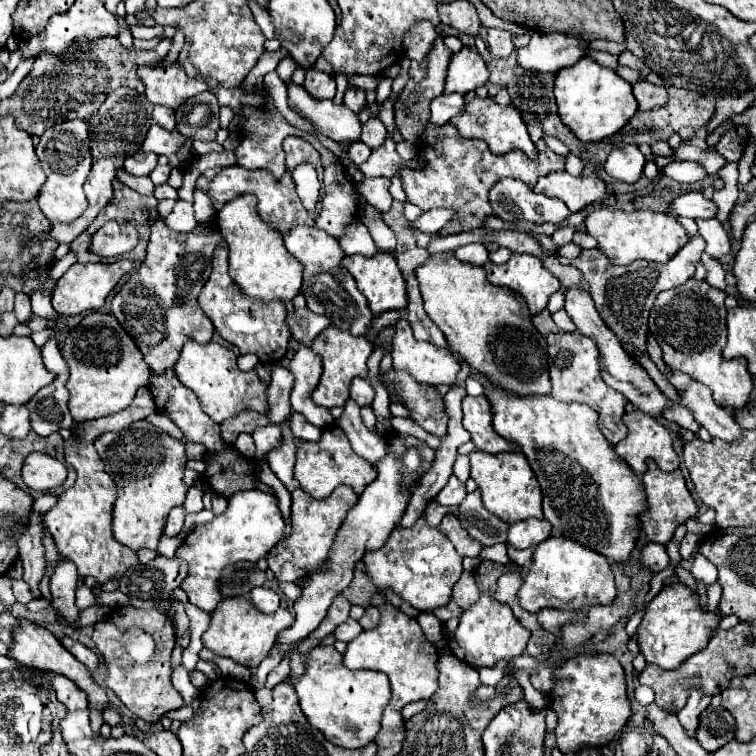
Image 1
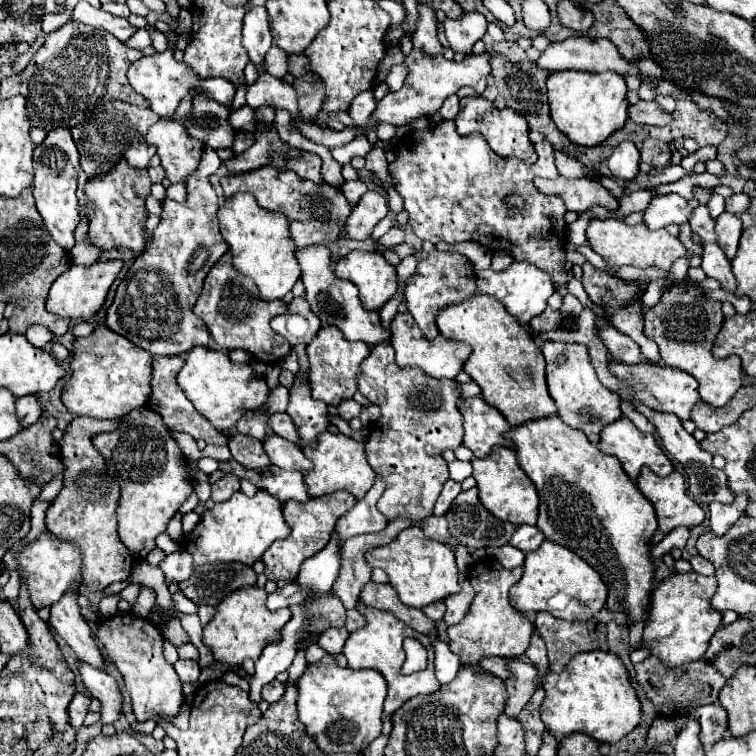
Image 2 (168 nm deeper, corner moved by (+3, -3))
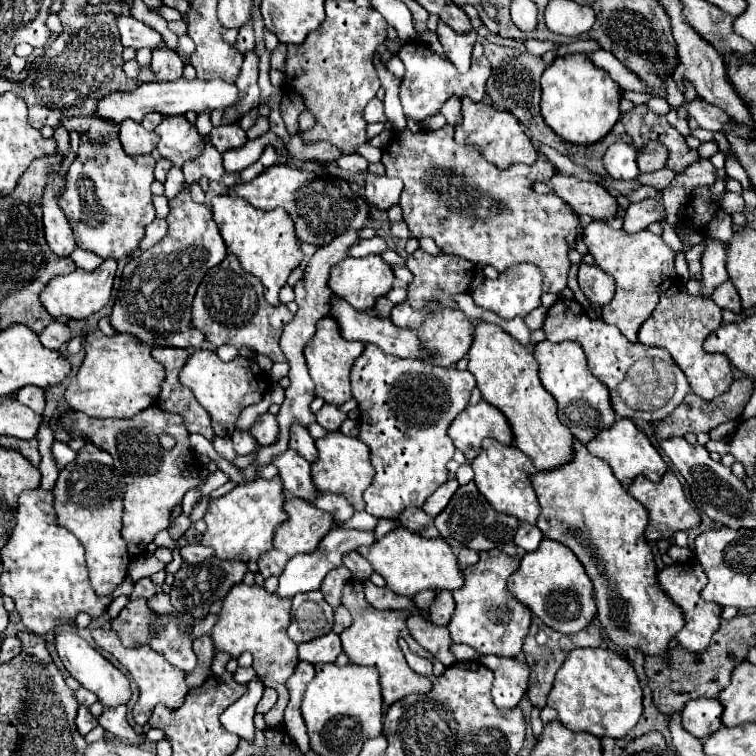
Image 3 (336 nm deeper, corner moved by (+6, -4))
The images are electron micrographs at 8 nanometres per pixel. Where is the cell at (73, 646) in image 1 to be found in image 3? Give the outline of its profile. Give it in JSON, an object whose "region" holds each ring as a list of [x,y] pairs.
{"region":[[[118,705],[118,707],[112,707],[112,709],[104,709],[102,715],[100,715],[100,725],[108,733],[112,733],[112,735],[116,735],[116,737],[120,737],[120,739],[124,739],[128,743],[134,743],[134,745],[142,745],[144,743],[144,739],[126,721],[126,707],[124,705]]]}

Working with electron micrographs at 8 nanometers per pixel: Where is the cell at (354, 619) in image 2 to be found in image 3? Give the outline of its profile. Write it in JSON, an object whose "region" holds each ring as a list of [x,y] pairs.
{"region":[[[342,605],[334,611],[334,625],[332,625],[332,631],[334,633],[342,633],[348,625],[350,625],[350,621],[352,621],[352,617],[350,617],[350,613],[348,613],[348,609],[344,609]]]}

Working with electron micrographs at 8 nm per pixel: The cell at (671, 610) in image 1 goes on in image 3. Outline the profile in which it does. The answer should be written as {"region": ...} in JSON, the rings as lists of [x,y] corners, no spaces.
{"region":[[[676,563],[676,565],[670,565],[670,567],[664,567],[660,573],[658,573],[658,581],[662,585],[662,589],[674,599],[676,605],[682,607],[684,611],[684,619],[686,619],[686,625],[684,629],[676,635],[678,643],[682,647],[686,647],[688,651],[694,651],[694,653],[700,653],[708,647],[714,631],[720,627],[720,613],[722,613],[722,607],[716,605],[716,603],[706,603],[702,601],[700,597],[700,591],[706,587],[706,573],[704,569],[698,565],[698,563]]]}

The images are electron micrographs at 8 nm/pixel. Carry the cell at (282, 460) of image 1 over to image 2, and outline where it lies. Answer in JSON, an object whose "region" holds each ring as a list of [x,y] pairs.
{"region":[[[235,434],[229,438],[229,448],[233,458],[245,468],[271,468],[271,460],[266,454],[263,443],[251,436]]]}

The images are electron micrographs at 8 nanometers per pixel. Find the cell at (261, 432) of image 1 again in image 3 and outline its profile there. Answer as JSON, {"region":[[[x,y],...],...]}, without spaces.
{"region":[[[288,449],[286,453],[274,459],[274,465],[280,469],[280,479],[284,483],[284,489],[290,491],[294,497],[306,501],[314,501],[318,497],[318,491],[310,475],[310,463],[304,457]]]}

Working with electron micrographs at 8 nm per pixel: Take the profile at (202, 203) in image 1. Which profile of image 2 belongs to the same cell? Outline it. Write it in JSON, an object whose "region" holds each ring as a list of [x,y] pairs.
{"region":[[[161,118],[149,128],[145,140],[157,148],[157,156],[161,158],[169,182],[187,182],[187,176],[199,168],[203,144],[191,138],[181,122]]]}

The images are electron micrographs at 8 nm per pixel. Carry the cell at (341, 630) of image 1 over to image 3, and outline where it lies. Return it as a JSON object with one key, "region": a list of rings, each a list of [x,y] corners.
{"region":[[[328,633],[322,635],[314,641],[308,641],[304,645],[298,645],[298,657],[300,661],[306,663],[334,663],[336,657],[340,655],[342,645],[340,645],[340,637],[336,633]]]}

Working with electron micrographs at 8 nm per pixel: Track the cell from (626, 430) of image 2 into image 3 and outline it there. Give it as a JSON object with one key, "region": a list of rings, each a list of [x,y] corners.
{"region":[[[618,419],[610,429],[600,431],[592,441],[588,441],[586,447],[594,457],[608,461],[608,465],[612,467],[612,473],[624,487],[628,487],[638,475],[644,475],[650,481],[658,483],[668,469],[666,461],[660,457],[660,453],[650,443],[650,439],[644,435],[644,431],[640,431],[630,419]]]}

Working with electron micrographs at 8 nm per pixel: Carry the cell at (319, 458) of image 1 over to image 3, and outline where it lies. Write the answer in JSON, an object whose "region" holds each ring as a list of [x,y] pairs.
{"region":[[[340,431],[328,433],[326,437],[316,441],[318,449],[318,461],[312,463],[312,479],[318,491],[322,493],[334,493],[346,497],[356,511],[364,509],[362,493],[374,479],[374,467],[370,463],[370,449],[356,437],[348,437]]]}

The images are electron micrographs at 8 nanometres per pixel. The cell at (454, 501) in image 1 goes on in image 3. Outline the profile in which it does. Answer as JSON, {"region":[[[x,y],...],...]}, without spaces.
{"region":[[[456,479],[446,481],[442,487],[438,487],[438,489],[434,491],[432,497],[428,497],[428,501],[424,503],[422,509],[424,509],[430,517],[436,517],[436,515],[448,505],[448,501],[450,501],[450,497],[456,493],[456,489],[458,489],[458,481],[456,481]]]}

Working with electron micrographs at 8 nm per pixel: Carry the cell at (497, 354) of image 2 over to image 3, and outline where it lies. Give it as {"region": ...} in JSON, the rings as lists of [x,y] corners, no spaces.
{"region":[[[478,323],[474,331],[474,343],[470,347],[468,371],[474,375],[484,401],[492,403],[506,415],[516,447],[534,461],[538,471],[552,471],[572,461],[574,437],[570,429],[558,421],[556,399],[542,387],[538,363],[528,347],[518,343],[498,325]]]}

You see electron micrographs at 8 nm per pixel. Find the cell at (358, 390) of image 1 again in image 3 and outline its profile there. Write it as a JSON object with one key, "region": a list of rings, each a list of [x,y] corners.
{"region":[[[326,403],[326,405],[316,413],[316,423],[320,423],[326,431],[338,431],[340,425],[342,425],[342,421],[344,421],[346,417],[348,417],[348,415],[342,413],[338,407]]]}

